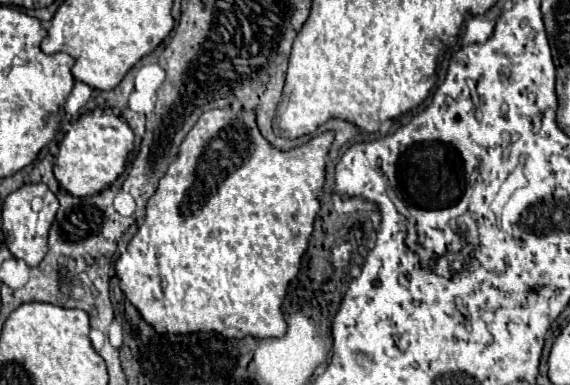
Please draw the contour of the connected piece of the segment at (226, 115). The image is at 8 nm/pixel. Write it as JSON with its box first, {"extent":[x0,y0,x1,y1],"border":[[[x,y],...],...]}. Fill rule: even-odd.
{"extent":[116,106,334,338],"border":[[[228,106],[228,108],[208,110],[198,118],[194,128],[182,140],[176,160],[168,166],[166,174],[158,182],[154,196],[148,200],[144,224],[138,228],[136,236],[130,240],[126,254],[122,254],[120,260],[116,262],[120,288],[124,290],[126,298],[138,308],[138,312],[144,316],[144,320],[156,328],[156,332],[172,332],[172,334],[218,332],[226,338],[244,338],[248,334],[252,334],[254,338],[284,336],[286,324],[284,324],[284,316],[282,316],[280,306],[282,306],[282,300],[286,296],[288,284],[298,274],[300,258],[302,258],[302,254],[308,246],[308,238],[312,234],[314,216],[320,210],[318,196],[322,192],[326,156],[328,156],[328,148],[330,148],[332,140],[334,140],[334,130],[328,130],[324,134],[314,136],[312,140],[308,140],[302,146],[296,146],[292,150],[278,150],[260,134],[258,124],[256,124],[256,110],[242,108],[242,112],[238,114]]]}

